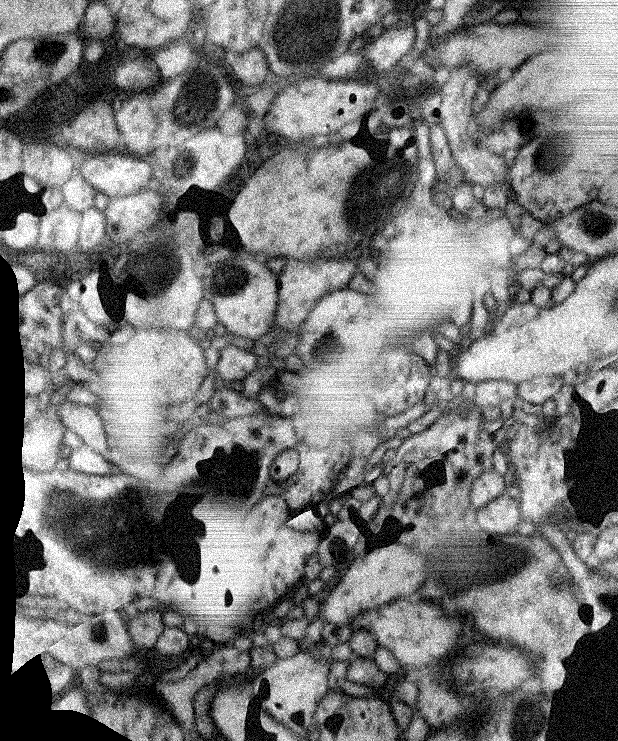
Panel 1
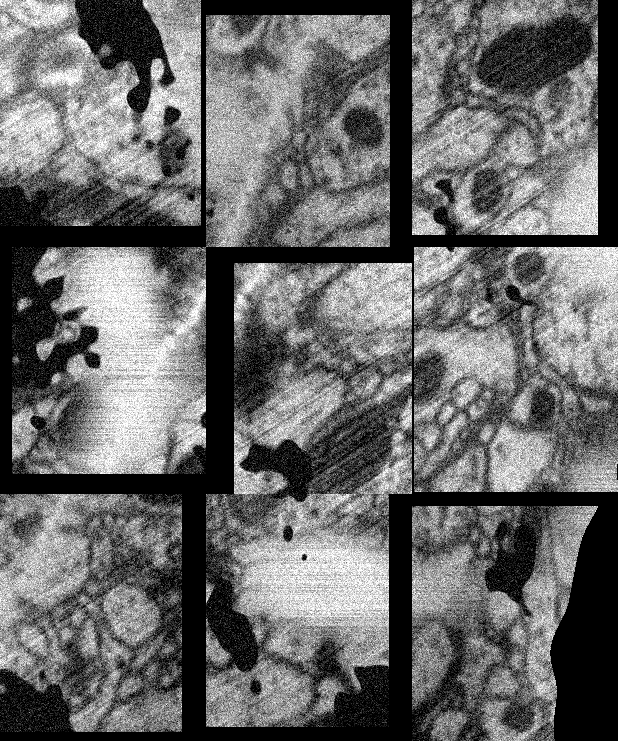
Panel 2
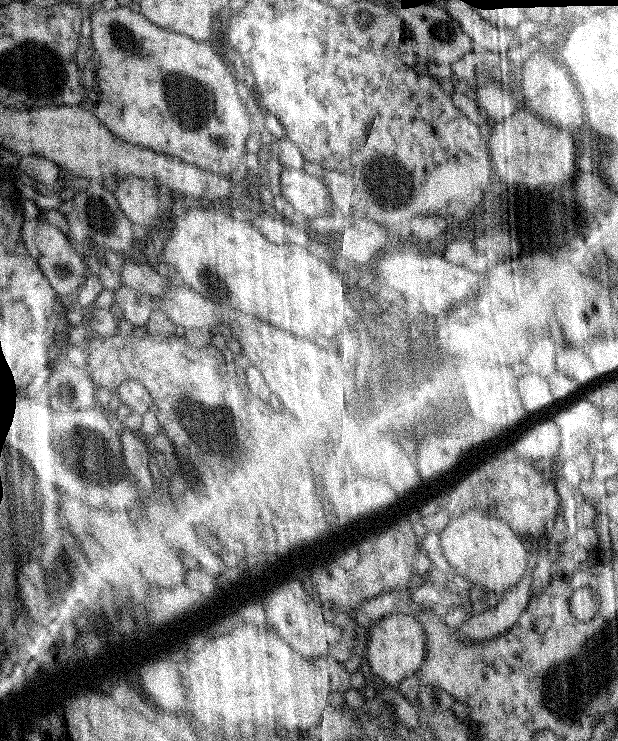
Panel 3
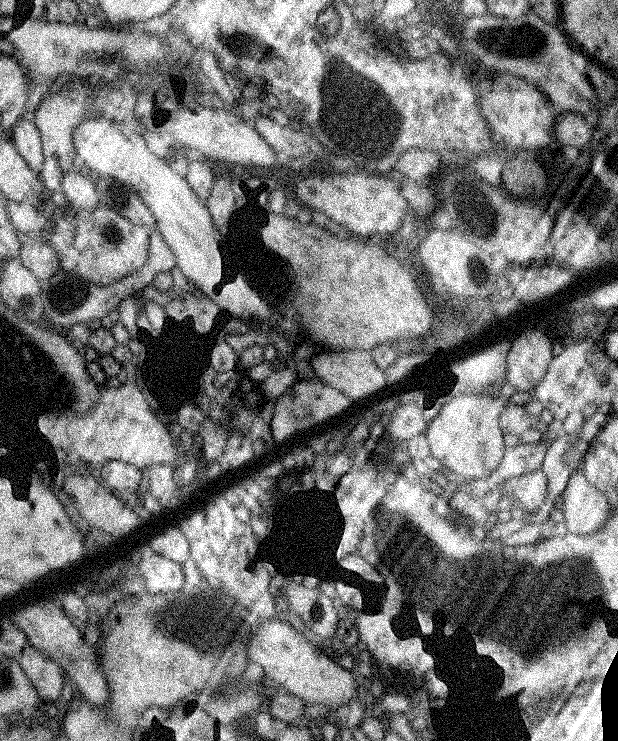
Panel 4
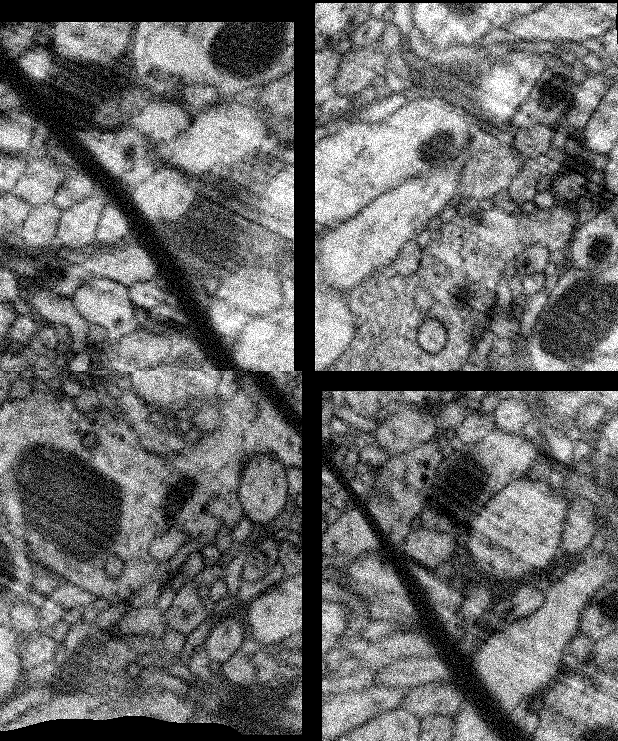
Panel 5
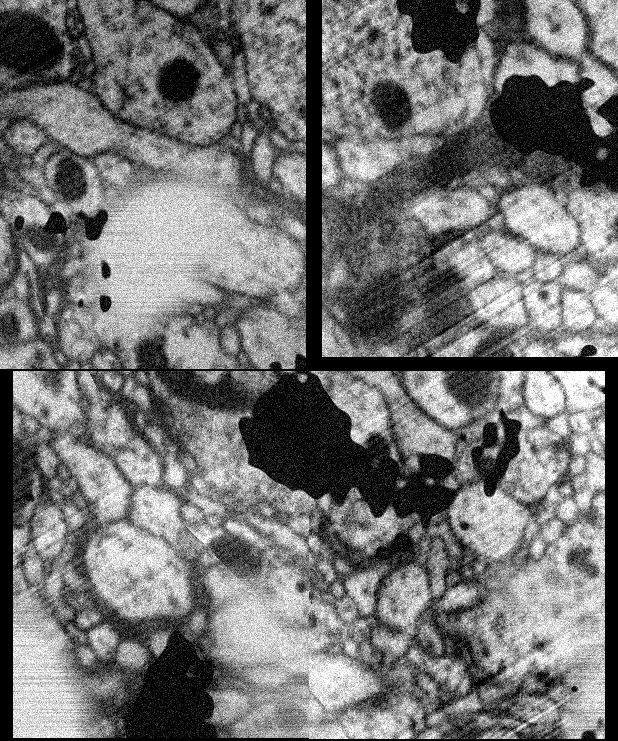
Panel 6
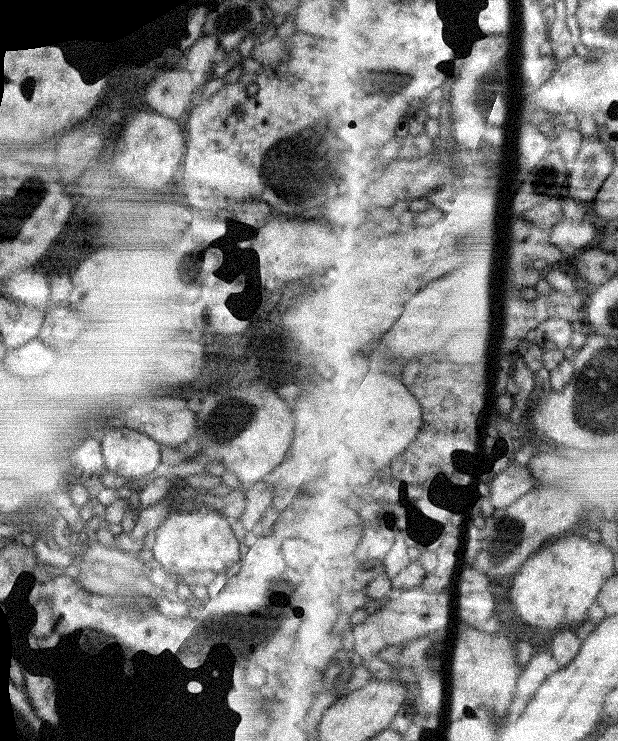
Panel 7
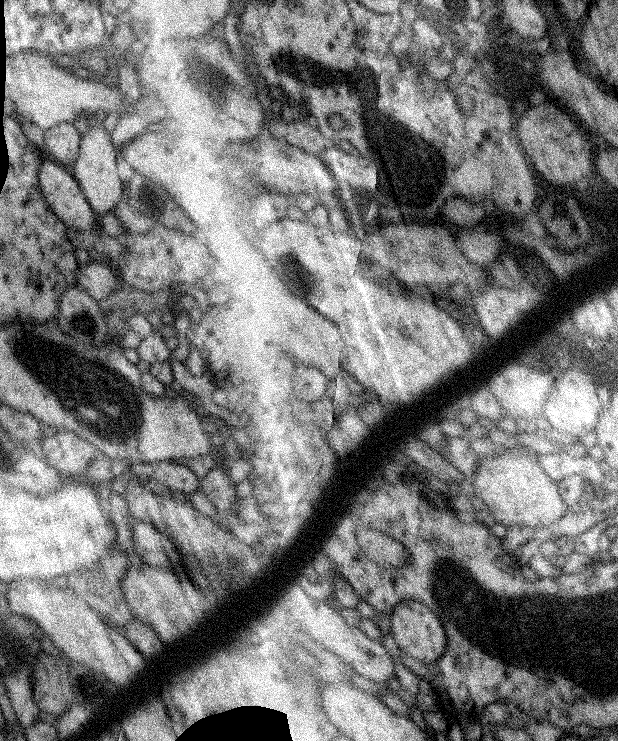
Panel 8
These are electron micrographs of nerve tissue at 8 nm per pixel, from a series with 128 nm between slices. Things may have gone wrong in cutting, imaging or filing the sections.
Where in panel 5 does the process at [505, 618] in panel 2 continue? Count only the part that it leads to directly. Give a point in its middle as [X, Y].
[581, 528]

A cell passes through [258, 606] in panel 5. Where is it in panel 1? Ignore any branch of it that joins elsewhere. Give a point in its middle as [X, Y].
[390, 573]

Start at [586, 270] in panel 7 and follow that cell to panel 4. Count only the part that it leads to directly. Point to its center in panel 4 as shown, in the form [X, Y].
[40, 259]

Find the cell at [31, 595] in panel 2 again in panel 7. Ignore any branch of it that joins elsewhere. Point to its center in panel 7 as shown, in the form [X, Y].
[199, 539]

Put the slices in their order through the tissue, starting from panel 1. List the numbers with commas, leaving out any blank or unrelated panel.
1, 4, 8, 7, 5, 3, 6, 2

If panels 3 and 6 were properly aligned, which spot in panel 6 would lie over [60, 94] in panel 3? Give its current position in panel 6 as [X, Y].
[46, 66]

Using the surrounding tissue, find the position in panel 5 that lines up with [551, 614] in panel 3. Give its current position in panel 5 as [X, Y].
[109, 445]

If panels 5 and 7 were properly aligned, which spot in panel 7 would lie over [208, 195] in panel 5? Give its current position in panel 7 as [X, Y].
[271, 311]

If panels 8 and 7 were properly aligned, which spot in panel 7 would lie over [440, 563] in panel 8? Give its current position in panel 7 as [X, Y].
[292, 571]

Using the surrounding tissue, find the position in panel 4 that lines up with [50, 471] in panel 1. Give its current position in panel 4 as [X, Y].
[583, 544]

